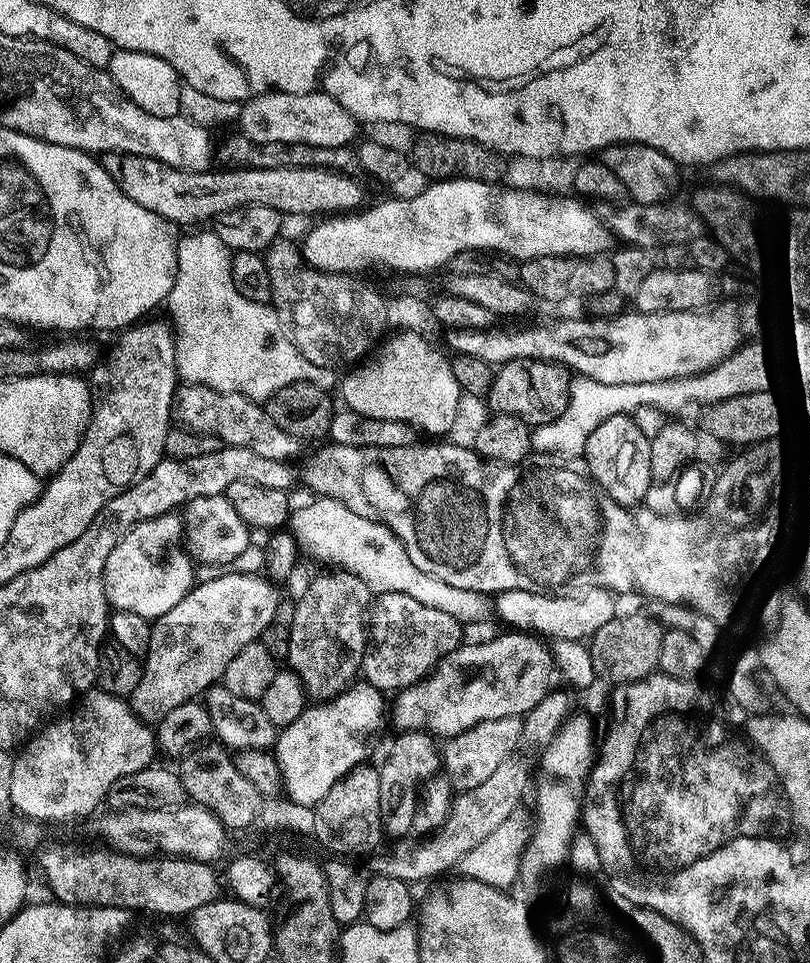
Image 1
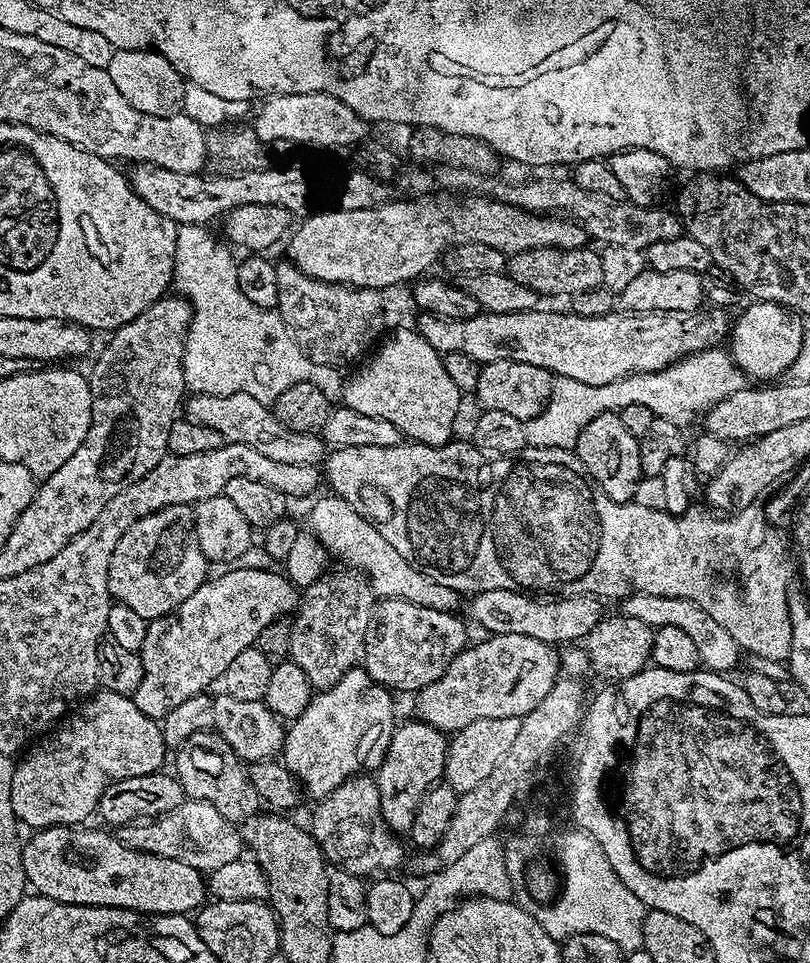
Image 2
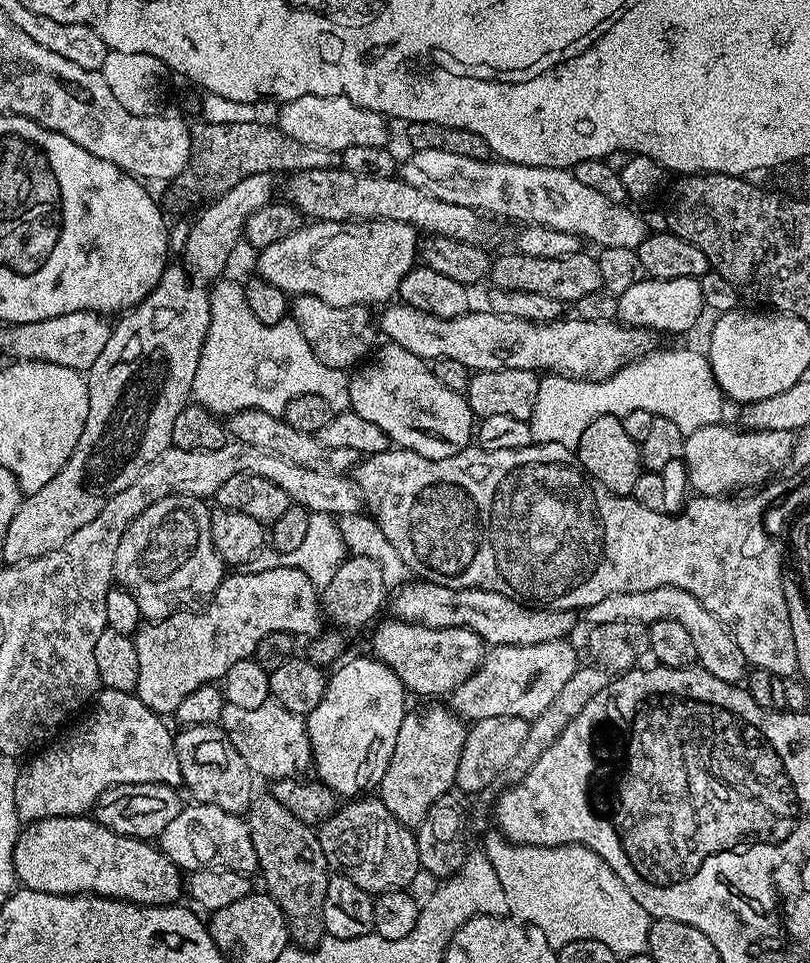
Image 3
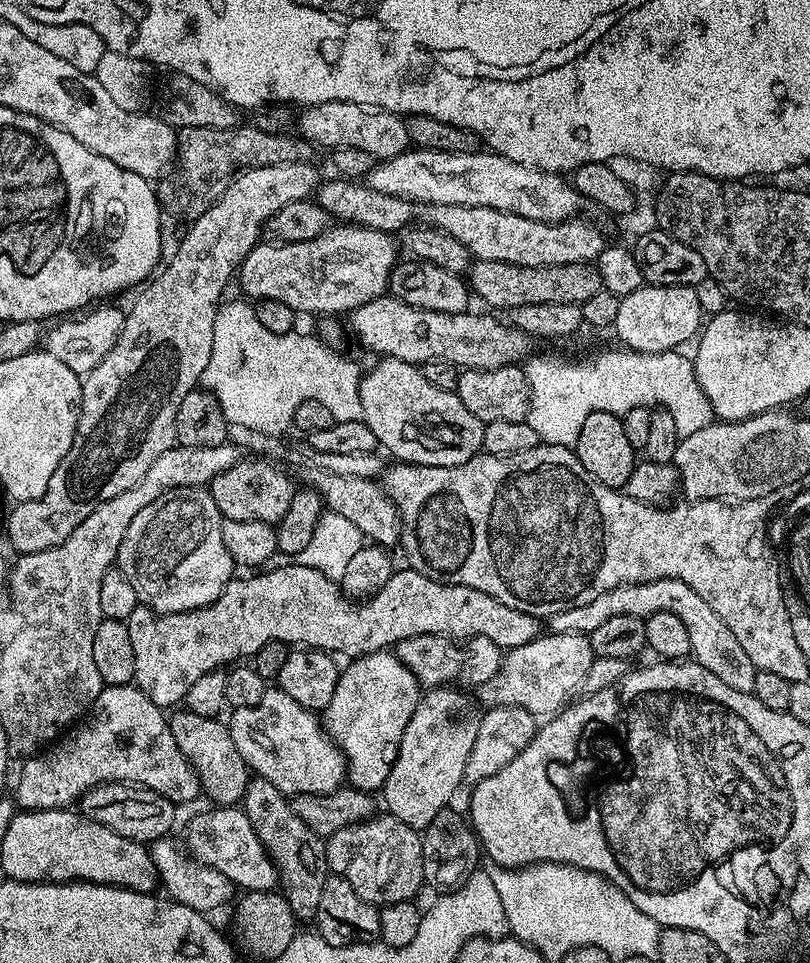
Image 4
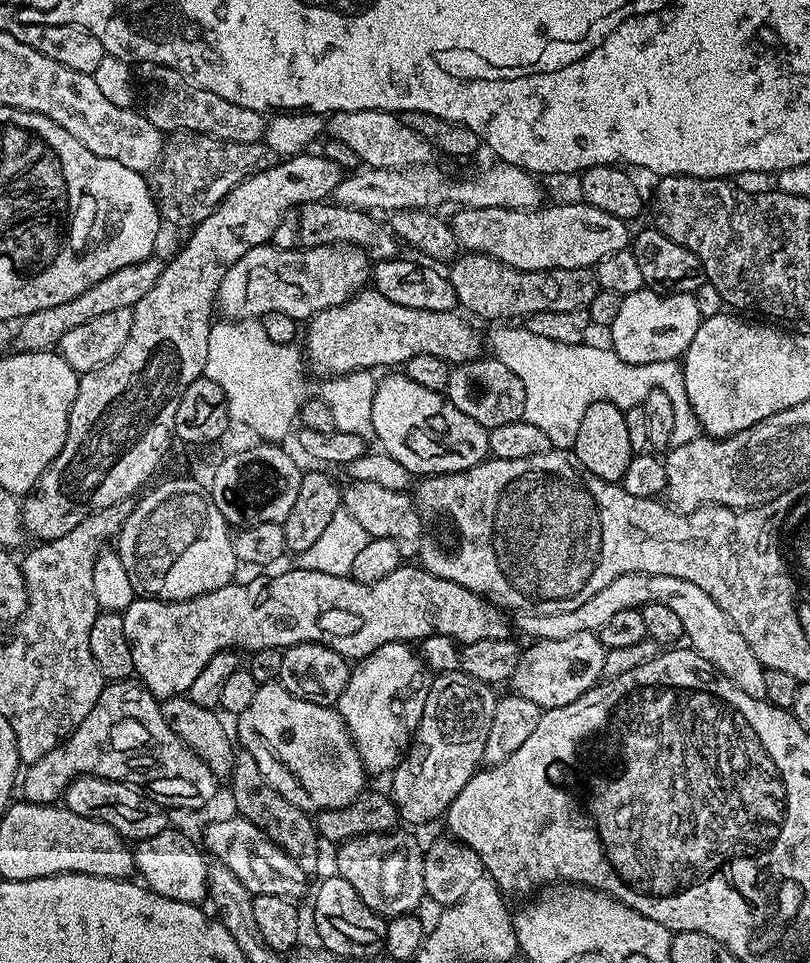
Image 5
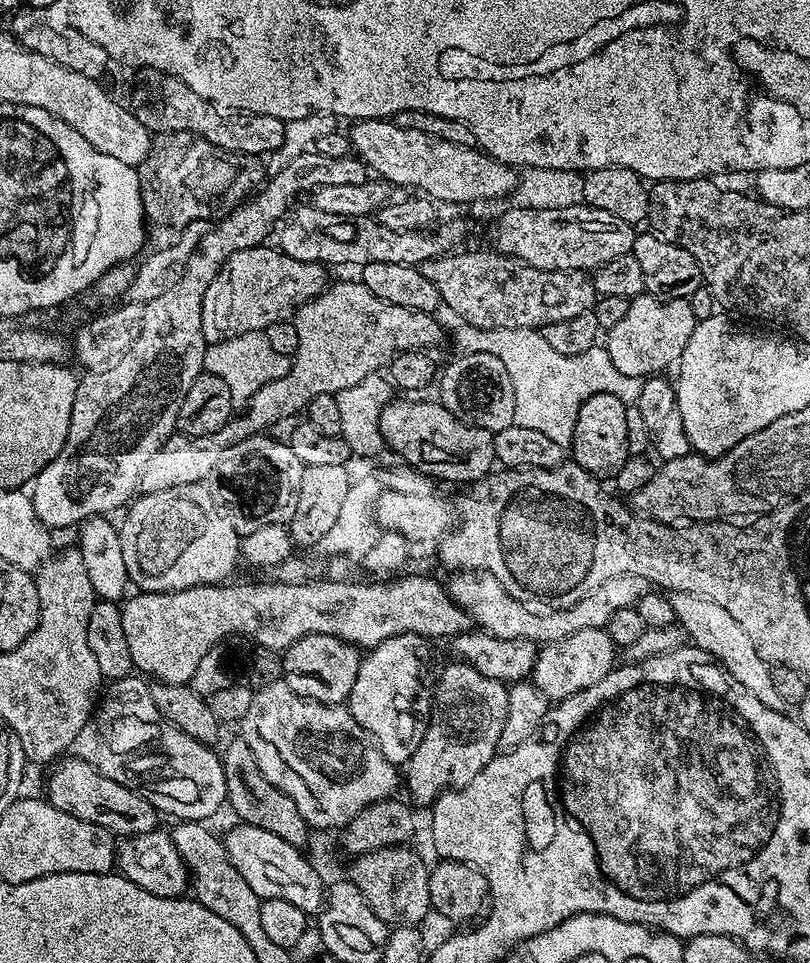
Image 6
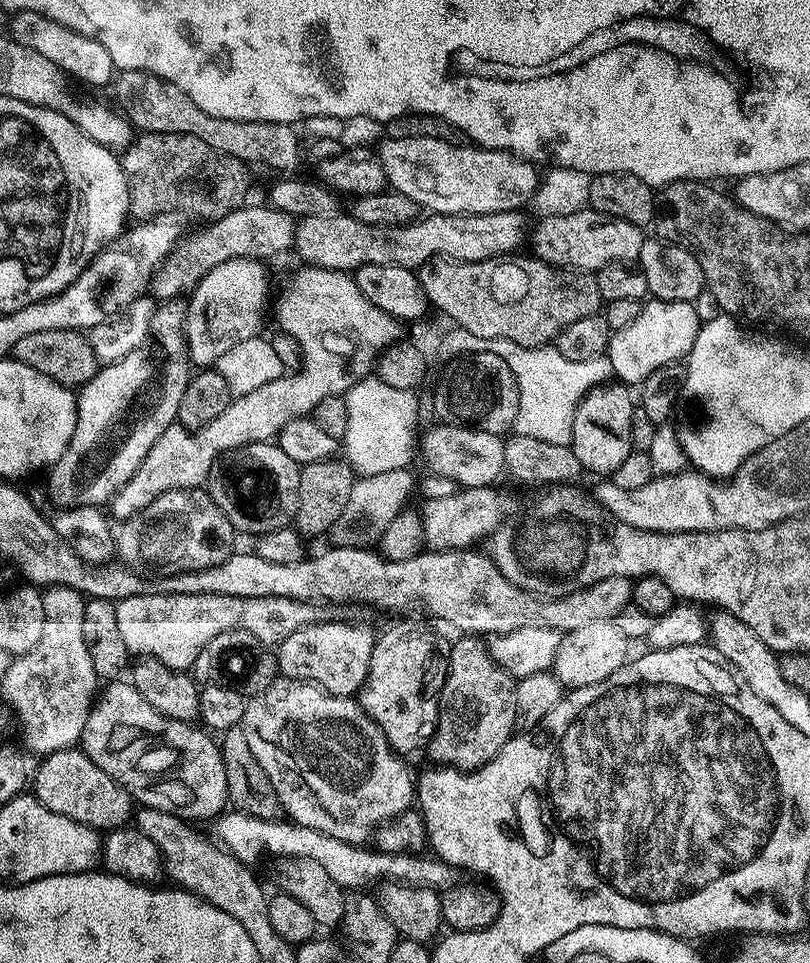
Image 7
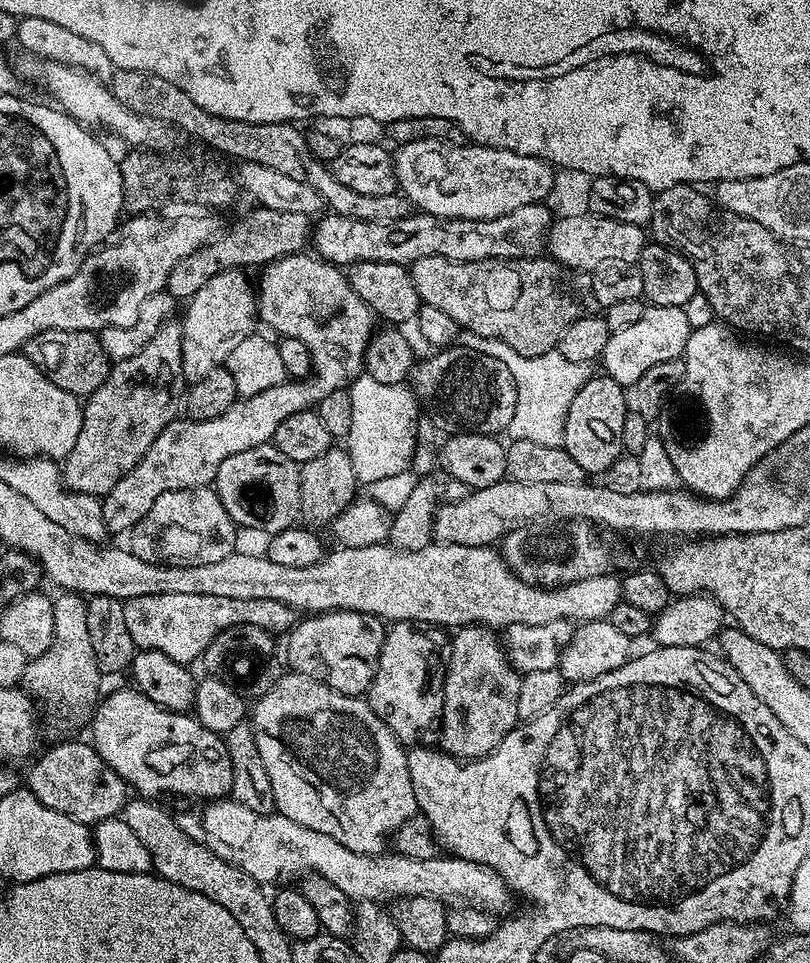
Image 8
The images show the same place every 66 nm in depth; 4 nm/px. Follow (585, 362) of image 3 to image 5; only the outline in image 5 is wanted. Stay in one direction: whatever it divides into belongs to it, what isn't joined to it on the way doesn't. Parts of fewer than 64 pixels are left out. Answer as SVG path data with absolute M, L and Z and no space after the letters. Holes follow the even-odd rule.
M361 290L356 295L350 297L346 302L342 302L338 306L330 306L326 310L322 310L317 316L313 316L307 321L308 328L308 348L306 347L306 360L314 371L320 375L320 378L331 378L333 376L346 376L349 372L363 372L365 370L377 370L376 368L388 368L391 364L403 366L407 360L414 358L414 354L434 354L434 358L442 358L449 366L464 364L468 360L481 359L480 344L482 348L482 336L479 336L462 317L456 316L455 311L435 312L434 310L410 310L410 306L398 306L398 302L390 302L390 298L382 298L382 294L378 294L375 290Z

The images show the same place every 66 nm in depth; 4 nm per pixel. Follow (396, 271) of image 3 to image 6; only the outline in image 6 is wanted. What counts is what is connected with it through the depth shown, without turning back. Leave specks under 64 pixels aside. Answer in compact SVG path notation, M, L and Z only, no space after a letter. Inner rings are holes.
M261 246L238 250L220 268L220 273L210 282L210 290L206 290L206 298L202 298L202 330L208 344L216 344L219 340L229 340L247 332L263 333L274 322L292 320L297 308L313 300L319 292L324 291L330 283L325 265L314 262L302 262L298 258L290 258L281 252L279 247Z

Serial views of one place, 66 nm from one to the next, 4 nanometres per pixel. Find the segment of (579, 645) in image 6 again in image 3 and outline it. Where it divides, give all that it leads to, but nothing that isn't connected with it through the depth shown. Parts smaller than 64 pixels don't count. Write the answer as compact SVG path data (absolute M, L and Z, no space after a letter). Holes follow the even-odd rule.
M567 639L537 644L497 644L489 647L479 666L450 693L450 707L461 720L475 722L482 718L520 716L531 721L554 698L576 673L576 652Z

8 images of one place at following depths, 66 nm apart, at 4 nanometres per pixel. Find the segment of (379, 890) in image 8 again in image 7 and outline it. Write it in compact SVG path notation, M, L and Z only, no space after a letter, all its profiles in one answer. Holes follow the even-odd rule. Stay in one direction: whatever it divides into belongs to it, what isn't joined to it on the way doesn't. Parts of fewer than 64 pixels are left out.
M235 810L219 817L220 836L223 847L227 848L233 856L237 856L243 864L253 865L263 852L276 854L281 852L284 858L310 858L318 862L318 866L326 869L326 874L334 878L341 888L345 890L364 890L370 880L379 881L381 878L403 878L413 886L440 886L444 879L450 875L447 864L439 859L427 860L424 854L405 854L391 856L388 852L378 852L368 846L347 844L333 836L322 834L318 830L303 828L295 822L281 822L280 820L259 820L245 812Z

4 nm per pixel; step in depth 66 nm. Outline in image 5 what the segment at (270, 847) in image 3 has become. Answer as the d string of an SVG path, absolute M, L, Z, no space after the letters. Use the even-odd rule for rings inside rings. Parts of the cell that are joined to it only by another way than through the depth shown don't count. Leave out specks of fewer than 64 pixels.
M237 751L230 783L232 783L232 800L236 803L235 811L246 817L254 826L261 828L268 839L274 841L283 852L304 858L307 852L319 850L322 840L316 831L313 817L291 804L286 798L282 798L282 794L278 794L278 790L274 790L274 786L266 782L262 770L258 770L258 762L254 762L254 757L248 752Z

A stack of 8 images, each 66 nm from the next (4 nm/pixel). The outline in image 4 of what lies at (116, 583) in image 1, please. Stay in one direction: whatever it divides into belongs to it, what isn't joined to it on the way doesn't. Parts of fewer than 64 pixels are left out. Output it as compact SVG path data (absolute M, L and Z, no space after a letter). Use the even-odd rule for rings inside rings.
M175 488L150 502L143 510L138 510L122 538L116 564L120 572L126 574L130 586L134 586L137 601L155 612L189 612L212 604L222 590L234 579L234 565L226 542L222 542L224 520L214 502L211 491L202 488Z

